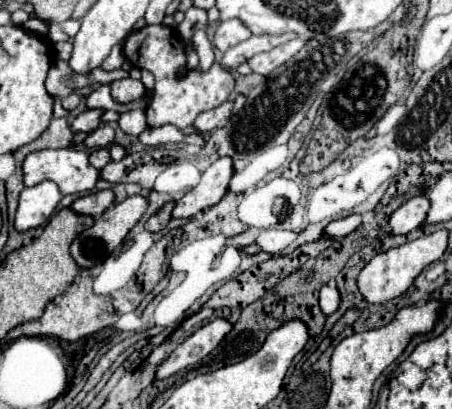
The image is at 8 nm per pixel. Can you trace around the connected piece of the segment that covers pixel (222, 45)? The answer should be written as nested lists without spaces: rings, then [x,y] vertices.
[[[231,19],[231,21],[221,21],[219,23],[213,43],[219,51],[227,51],[229,47],[245,41],[247,37],[251,37],[251,31],[239,19]]]

